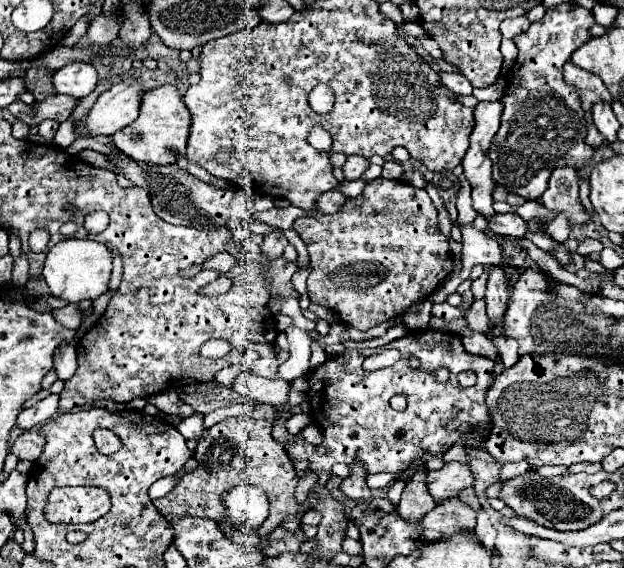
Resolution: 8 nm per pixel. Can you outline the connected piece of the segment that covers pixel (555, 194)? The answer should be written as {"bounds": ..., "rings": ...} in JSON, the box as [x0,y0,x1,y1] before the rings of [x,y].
{"bounds":[542,166,592,226],"rings":[[[560,166],[550,176],[550,186],[542,196],[542,204],[554,212],[564,212],[578,226],[584,226],[592,216],[584,210],[578,198],[578,176],[572,166]]]}

